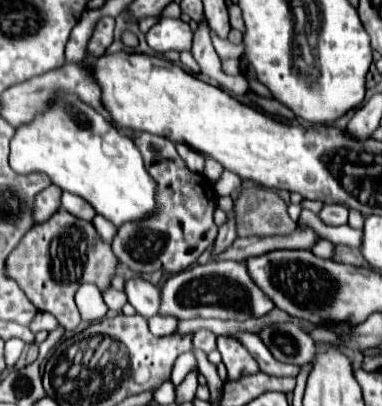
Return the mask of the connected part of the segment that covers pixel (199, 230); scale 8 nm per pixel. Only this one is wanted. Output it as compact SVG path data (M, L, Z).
M136 132L132 140L142 154L146 172L156 182L156 210L142 220L122 224L112 240L112 252L132 272L152 274L160 270L178 274L190 268L196 258L216 240L218 226L212 218L216 210L214 186L204 174L188 170L178 156L174 142L146 132Z

